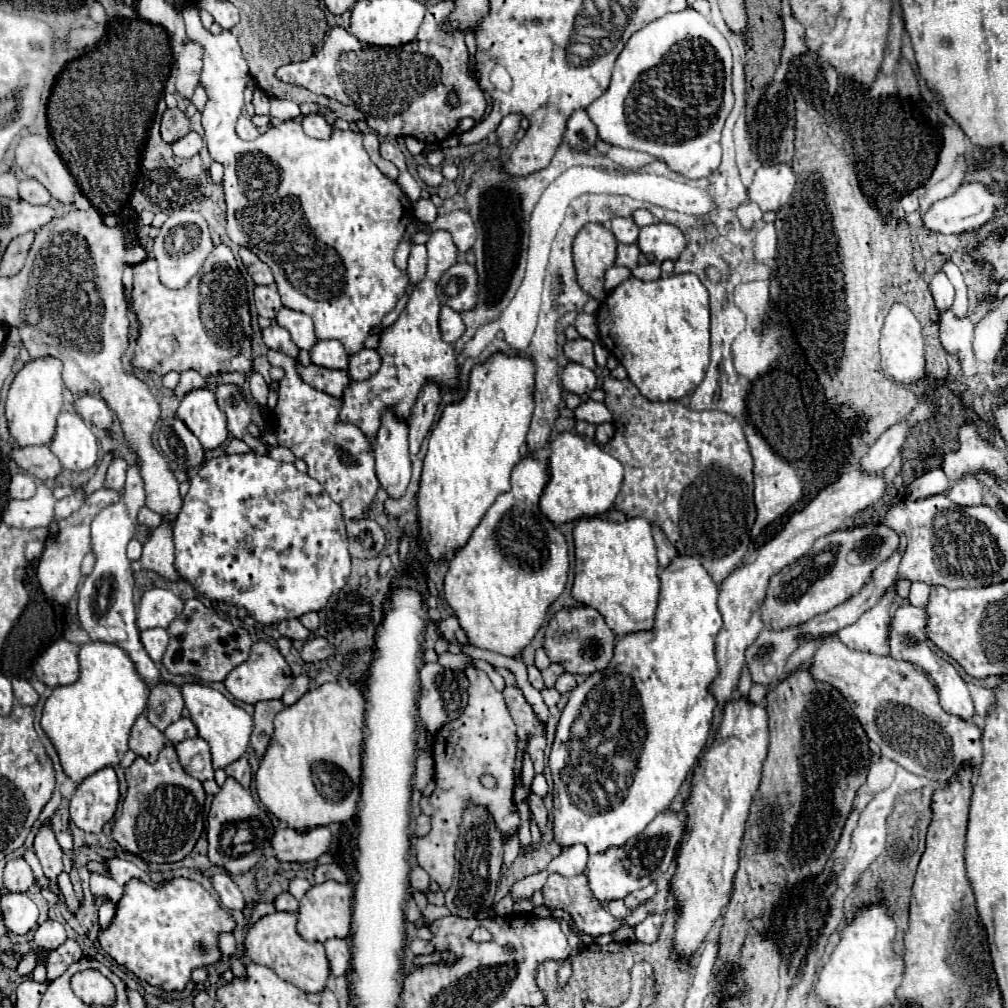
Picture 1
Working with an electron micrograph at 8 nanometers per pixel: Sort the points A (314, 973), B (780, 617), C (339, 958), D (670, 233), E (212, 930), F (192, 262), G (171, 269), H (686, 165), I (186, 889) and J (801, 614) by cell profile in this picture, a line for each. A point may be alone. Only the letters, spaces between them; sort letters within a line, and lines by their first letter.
A
B J
C
D
E I
F G
H

